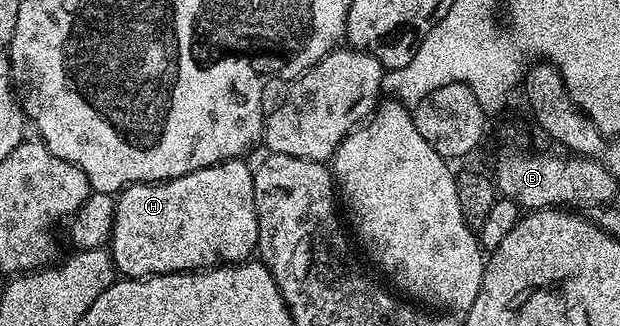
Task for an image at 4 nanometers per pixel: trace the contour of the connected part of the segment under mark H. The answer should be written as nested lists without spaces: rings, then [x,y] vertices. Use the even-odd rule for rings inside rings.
[[[231,158],[167,182],[139,182],[115,198],[109,253],[123,278],[182,274],[246,262],[259,244],[255,176],[243,158]]]

